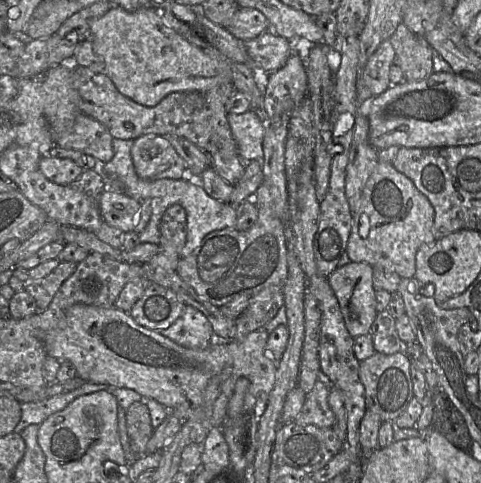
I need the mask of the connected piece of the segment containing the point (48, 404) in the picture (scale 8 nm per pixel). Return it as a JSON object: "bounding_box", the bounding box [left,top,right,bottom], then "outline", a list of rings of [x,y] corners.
{"bounding_box":[14,382,107,434],"outline":[[[85,382],[82,386],[65,394],[39,402],[21,403],[21,419],[14,432],[21,434],[27,426],[31,424],[40,425],[50,415],[63,410],[77,397],[99,390],[107,390],[107,388],[107,386],[101,384]]]}

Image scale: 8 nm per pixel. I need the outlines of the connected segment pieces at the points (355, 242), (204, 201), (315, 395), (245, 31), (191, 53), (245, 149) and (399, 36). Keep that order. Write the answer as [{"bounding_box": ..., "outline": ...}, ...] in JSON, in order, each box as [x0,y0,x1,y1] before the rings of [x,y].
[{"bounding_box":[346,162,435,278],"outline":[[[379,162],[356,203],[346,252],[351,262],[366,262],[395,272],[401,278],[412,278],[416,273],[418,249],[435,240],[434,216],[431,202],[408,177],[392,163]]]},{"bounding_box":[99,138,237,257],"outline":[[[113,138],[112,141],[114,156],[99,168],[106,179],[114,178],[123,186],[125,195],[135,199],[138,202],[150,200],[152,215],[147,227],[139,233],[141,243],[150,243],[159,245],[160,243],[160,222],[163,213],[168,207],[175,204],[181,205],[187,214],[187,237],[185,246],[181,252],[182,257],[189,256],[201,245],[203,239],[211,232],[223,229],[236,229],[237,212],[235,206],[229,203],[222,203],[210,197],[205,189],[194,178],[188,177],[183,179],[159,179],[147,181],[138,177],[135,172],[131,157],[131,147],[133,140]]]},{"bounding_box":[296,380,336,428],"outline":[[[318,380],[306,396],[305,403],[296,423],[301,426],[314,425],[319,428],[333,428],[336,417],[328,403],[329,385]]]},{"bounding_box":[225,7,270,41],"outline":[[[240,7],[226,22],[225,29],[236,38],[247,41],[270,30],[270,26],[267,18],[259,10]]]},{"bounding_box":[89,5,232,107],"outline":[[[113,5],[104,15],[91,21],[89,39],[94,52],[105,63],[106,75],[117,89],[135,102],[153,107],[167,95],[181,91],[205,91],[221,83],[232,81],[228,59],[212,46],[200,48],[190,43],[183,35],[168,26],[159,10],[144,7],[130,12]]]},{"bounding_box":[228,110,267,165],"outline":[[[255,110],[243,114],[228,114],[228,121],[241,160],[244,163],[257,160],[263,165],[263,139],[267,121]]]},{"bounding_box":[390,22,434,81],"outline":[[[403,22],[390,41],[396,53],[395,60],[404,72],[405,81],[424,80],[434,72],[434,49],[424,37],[413,33]]]}]

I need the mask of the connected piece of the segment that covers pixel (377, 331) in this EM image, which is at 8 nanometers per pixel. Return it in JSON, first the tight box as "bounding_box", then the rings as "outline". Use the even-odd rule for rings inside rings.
{"bounding_box":[369,311,406,354],"outline":[[[387,311],[378,313],[369,334],[373,339],[374,349],[378,353],[395,354],[403,351],[406,345],[398,336],[396,319]]]}

